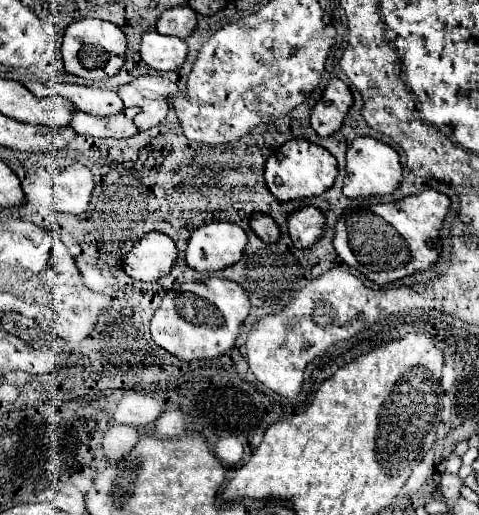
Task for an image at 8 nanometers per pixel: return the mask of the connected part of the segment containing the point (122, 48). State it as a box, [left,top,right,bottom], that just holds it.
[63,19,127,81]

